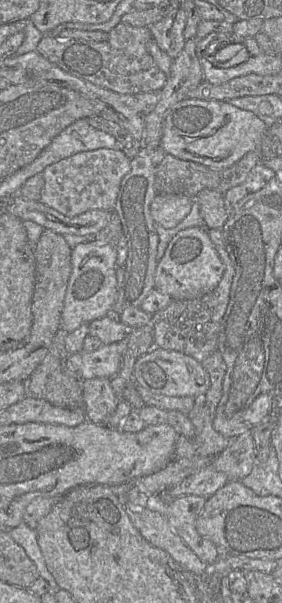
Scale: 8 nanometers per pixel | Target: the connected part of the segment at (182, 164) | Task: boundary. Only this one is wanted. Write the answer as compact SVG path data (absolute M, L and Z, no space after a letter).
M258 149L248 152L226 169L214 170L202 164L181 160L171 154L166 154L155 176L155 189L158 194L183 194L190 198L195 198L204 189L215 190L224 195L229 189L243 184L250 170L261 159L262 155Z

